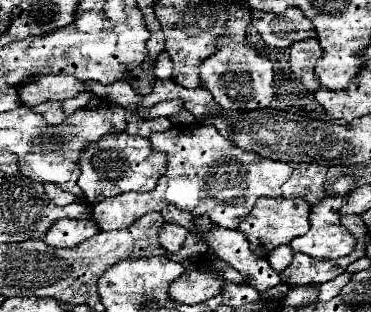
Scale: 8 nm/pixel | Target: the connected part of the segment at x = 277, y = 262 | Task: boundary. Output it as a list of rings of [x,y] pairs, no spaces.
[[[281,245],[281,249],[275,249],[271,255],[269,255],[269,265],[281,273],[289,263],[291,263],[291,257],[293,257],[293,251],[289,249],[289,245]]]

